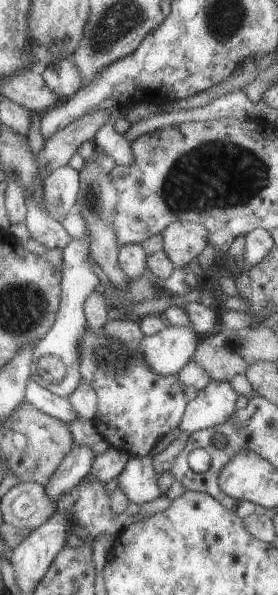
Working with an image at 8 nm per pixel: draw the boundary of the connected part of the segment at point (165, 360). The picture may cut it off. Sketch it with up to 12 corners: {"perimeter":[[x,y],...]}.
{"perimeter":[[167,325],[140,343],[159,375],[177,375],[198,344],[189,327]]}

